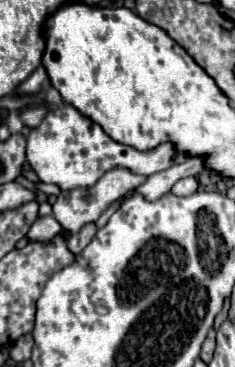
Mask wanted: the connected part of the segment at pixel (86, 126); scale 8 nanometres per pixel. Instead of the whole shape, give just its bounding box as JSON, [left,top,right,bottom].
[26,104,176,190]

